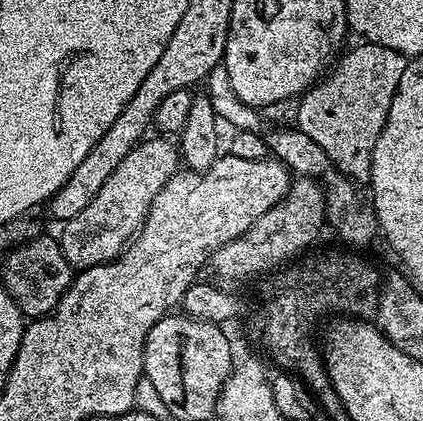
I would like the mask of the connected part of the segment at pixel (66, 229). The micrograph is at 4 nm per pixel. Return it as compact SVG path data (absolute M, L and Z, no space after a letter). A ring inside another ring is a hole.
M144 139L121 161L121 166L109 174L101 190L97 190L97 198L77 214L77 218L66 221L62 225L63 233L57 239L72 269L82 270L108 264L110 260L118 260L124 248L131 243L136 232L143 226L147 211L157 198L157 194L173 178L181 164L179 149L170 139Z

